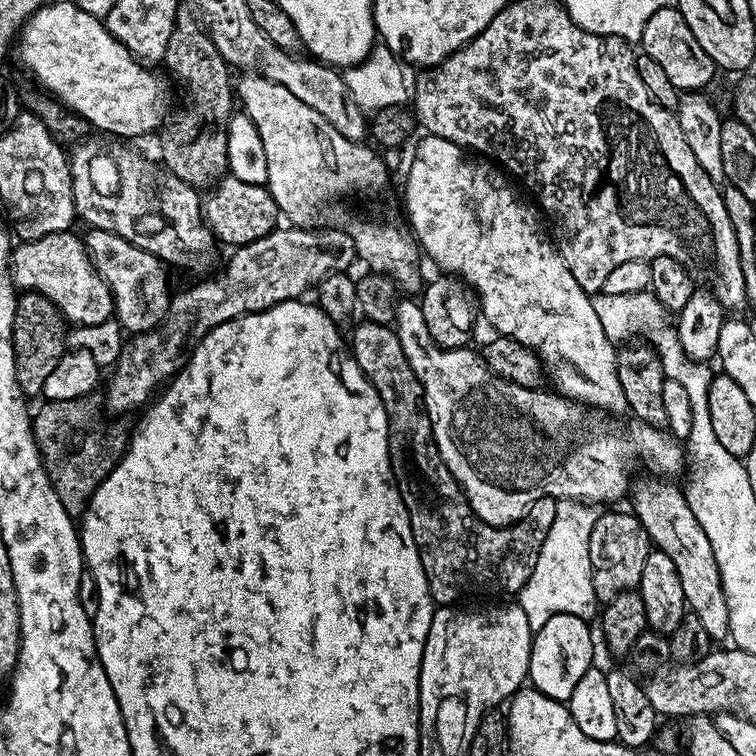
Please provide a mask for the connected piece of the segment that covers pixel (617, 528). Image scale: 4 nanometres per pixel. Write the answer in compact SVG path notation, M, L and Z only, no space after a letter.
M605 511L597 520L590 535L590 570L594 594L601 605L608 604L618 594L639 589L646 558L653 552L652 540L642 522L631 511Z

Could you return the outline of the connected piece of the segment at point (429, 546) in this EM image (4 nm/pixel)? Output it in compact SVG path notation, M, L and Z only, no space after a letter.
M364 320L353 330L352 340L350 336L350 351L362 374L366 374L366 378L372 383L372 388L378 390L382 406L388 415L388 453L392 459L392 475L396 477L400 497L408 511L414 542L418 546L418 554L426 570L426 582L430 586L433 601L440 606L452 606L460 602L456 600L462 599L463 596L515 597L526 586L538 562L542 542L546 542L546 534L550 534L550 526L554 526L557 501L538 501L532 505L527 515L512 527L495 528L487 525L471 509L460 483L454 478L454 474L450 474L446 462L442 462L442 454L432 437L432 423L424 411L424 391L410 362L406 362L406 354L402 354L399 346L394 346L393 333L383 324Z

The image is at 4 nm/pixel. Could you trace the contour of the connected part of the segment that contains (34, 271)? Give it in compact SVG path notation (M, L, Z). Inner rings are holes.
M69 230L46 234L46 238L17 243L10 257L12 282L25 293L49 300L69 325L94 326L113 319L112 291L96 273L96 268L84 248L83 239L74 233L75 231Z

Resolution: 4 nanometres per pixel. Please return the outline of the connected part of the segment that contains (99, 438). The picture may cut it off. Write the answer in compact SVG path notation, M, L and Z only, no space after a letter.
M99 395L83 396L73 400L44 400L41 408L35 409L32 416L32 432L36 436L36 444L40 448L40 455L44 462L44 469L48 471L48 477L52 488L58 494L58 498L64 503L64 509L73 518L83 517L85 508L88 507L88 500L94 494L94 490L114 470L114 466L124 455L129 433L123 432L120 428L107 428L104 425L105 409L102 407L102 400Z

